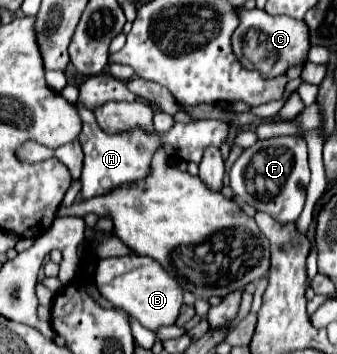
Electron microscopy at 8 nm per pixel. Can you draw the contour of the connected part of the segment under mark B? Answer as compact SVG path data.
M124 255L124 257L112 257L112 259L100 259L96 261L96 275L94 275L96 287L104 299L114 303L114 307L124 309L132 317L136 317L146 329L154 331L162 325L174 325L178 311L182 307L182 289L160 269L158 261L152 261L152 257L142 255Z

